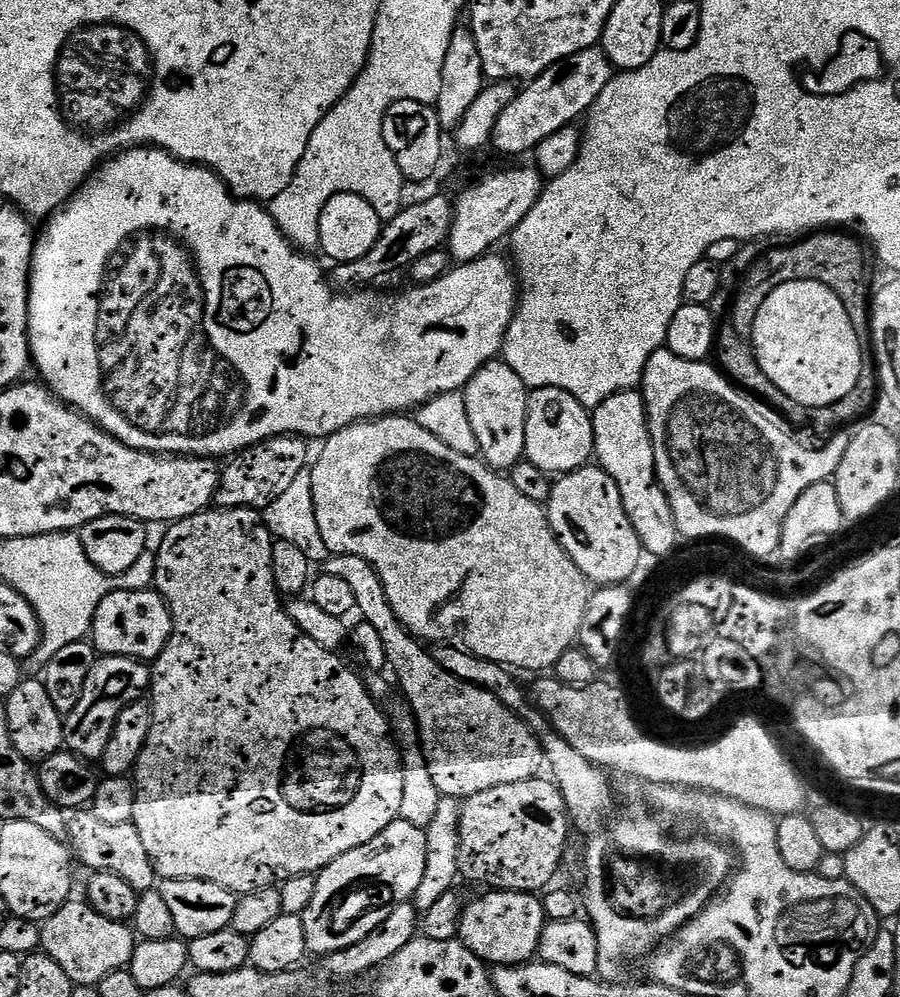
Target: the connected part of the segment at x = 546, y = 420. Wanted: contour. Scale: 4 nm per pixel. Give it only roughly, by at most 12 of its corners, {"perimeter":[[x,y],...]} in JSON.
{"perimeter":[[557,388],[531,389],[524,456],[549,474],[593,459],[592,417]]}

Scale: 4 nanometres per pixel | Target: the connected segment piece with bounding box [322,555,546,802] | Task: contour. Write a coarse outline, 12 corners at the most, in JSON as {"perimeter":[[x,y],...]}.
{"perimeter":[[329,555],[416,717],[441,796],[535,780],[536,735],[438,666],[369,560]]}

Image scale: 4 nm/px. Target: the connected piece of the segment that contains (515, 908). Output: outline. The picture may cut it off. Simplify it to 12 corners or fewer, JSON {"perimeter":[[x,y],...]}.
{"perimeter":[[485,891],[458,939],[488,966],[539,953],[544,902]]}

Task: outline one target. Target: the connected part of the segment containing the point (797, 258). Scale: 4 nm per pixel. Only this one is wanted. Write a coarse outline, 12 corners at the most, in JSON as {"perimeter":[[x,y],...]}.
{"perimeter":[[844,230],[768,252],[736,292],[747,333],[786,282],[818,282],[872,339],[868,260]]}

